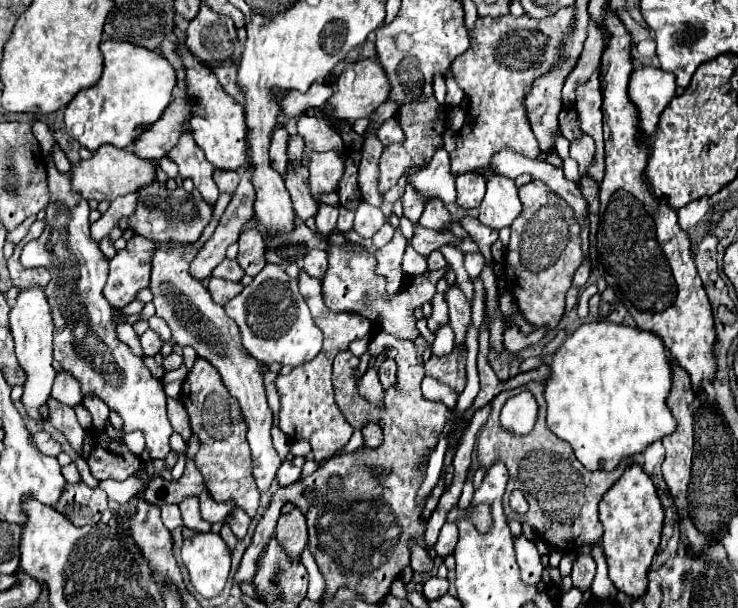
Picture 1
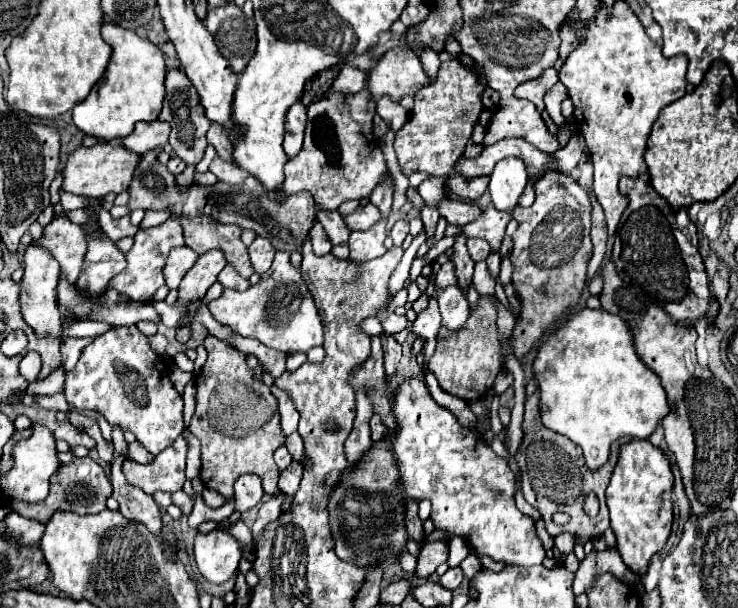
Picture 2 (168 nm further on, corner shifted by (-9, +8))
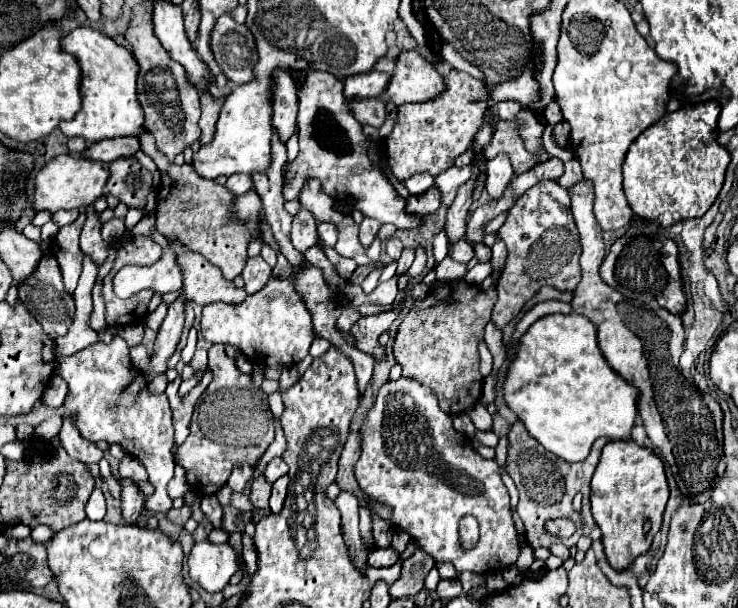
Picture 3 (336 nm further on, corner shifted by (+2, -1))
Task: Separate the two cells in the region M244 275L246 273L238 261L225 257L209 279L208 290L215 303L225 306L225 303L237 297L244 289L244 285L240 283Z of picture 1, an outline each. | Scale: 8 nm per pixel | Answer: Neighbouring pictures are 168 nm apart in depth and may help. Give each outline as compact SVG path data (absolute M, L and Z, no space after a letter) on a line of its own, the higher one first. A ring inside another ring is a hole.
M225 257L224 261L221 261L221 263L217 265L213 275L237 283L242 280L241 278L246 275L246 273L244 273L243 268L239 266L238 261Z
M214 275L209 279L209 293L212 299L218 305L225 306L231 299L234 299L243 291L244 285L240 282L235 283L234 281L229 281L228 279L221 279L215 277Z

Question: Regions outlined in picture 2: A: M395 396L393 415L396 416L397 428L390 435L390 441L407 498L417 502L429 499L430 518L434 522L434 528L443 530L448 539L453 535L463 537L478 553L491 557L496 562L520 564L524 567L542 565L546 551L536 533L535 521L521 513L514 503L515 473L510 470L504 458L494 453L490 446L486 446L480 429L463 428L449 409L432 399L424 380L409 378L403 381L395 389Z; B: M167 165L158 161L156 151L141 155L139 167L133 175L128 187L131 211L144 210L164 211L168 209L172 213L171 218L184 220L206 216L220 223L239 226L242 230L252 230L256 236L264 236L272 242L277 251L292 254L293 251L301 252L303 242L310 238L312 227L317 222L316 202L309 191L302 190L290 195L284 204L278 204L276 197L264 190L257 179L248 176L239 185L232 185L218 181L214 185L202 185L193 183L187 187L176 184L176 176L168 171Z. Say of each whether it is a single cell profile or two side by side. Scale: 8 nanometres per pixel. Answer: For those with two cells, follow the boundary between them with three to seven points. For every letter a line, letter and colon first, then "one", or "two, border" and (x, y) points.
A: one
B: one

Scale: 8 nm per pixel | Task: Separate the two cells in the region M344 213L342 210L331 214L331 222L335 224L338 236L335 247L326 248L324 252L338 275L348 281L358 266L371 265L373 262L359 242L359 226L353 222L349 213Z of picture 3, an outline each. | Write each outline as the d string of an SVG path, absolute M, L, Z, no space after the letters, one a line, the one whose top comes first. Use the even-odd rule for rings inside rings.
M336 211L331 214L331 222L338 230L337 241L334 250L340 256L352 258L358 266L371 265L373 262L367 256L366 250L359 242L359 226L353 222L353 218L345 211Z
M334 247L326 248L324 252L327 259L332 262L335 270L337 270L338 275L343 277L345 281L348 281L349 278L351 278L351 274L353 274L358 267L358 264L356 264L352 258L340 256L340 254L334 250Z

